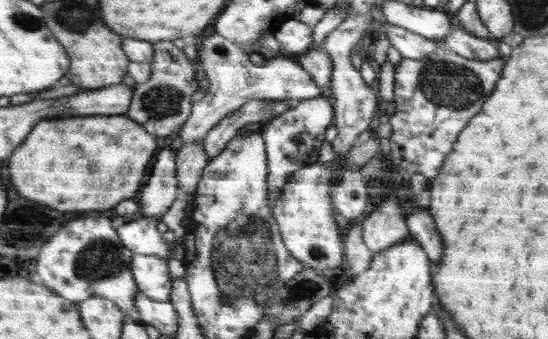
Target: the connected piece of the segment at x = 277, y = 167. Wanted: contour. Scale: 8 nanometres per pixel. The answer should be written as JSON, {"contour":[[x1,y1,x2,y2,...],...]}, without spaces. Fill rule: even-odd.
{"contour":[[317,95,311,99,299,100,286,114,271,120,261,128,266,140,266,156,269,158,268,197,271,211,282,195,286,183,290,181,291,175,307,165,317,163,319,149,325,140,325,129,333,124,333,119,331,100]]}

